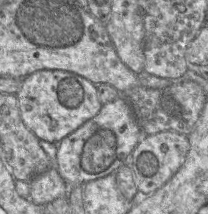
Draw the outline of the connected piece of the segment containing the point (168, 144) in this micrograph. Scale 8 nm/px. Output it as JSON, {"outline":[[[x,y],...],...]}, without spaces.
{"outline":[[[161,131],[143,135],[126,165],[132,170],[140,196],[147,196],[161,188],[181,167],[189,150],[188,137],[175,131]]]}

